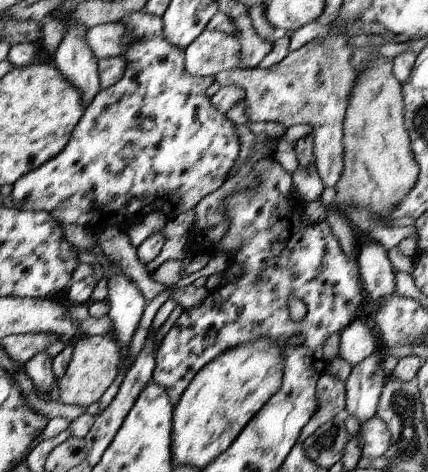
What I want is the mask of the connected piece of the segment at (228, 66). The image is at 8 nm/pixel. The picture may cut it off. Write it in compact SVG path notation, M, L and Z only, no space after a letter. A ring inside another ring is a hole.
M204 29L186 48L186 66L192 75L206 78L219 72L242 68L240 39L222 31Z

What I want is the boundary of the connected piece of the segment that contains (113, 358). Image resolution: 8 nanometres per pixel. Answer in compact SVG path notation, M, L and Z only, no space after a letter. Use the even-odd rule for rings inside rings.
M112 334L80 336L73 341L73 346L74 356L67 372L57 381L60 401L86 409L90 404L100 401L114 384L123 360L123 348Z

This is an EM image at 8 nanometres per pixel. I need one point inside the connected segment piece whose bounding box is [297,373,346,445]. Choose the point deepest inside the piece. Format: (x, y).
(331, 390)

